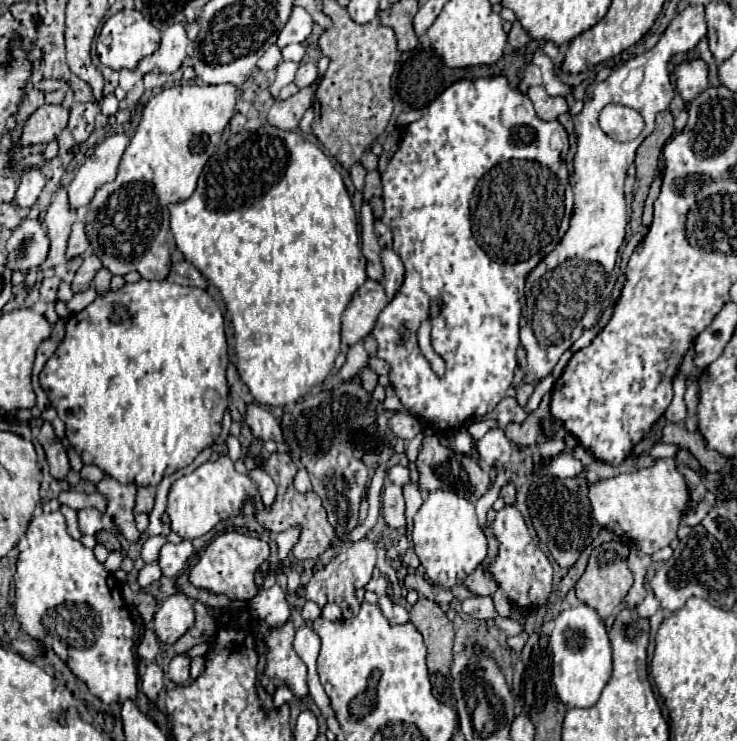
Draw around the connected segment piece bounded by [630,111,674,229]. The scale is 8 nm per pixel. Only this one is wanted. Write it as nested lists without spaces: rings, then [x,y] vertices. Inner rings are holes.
[[[662,111],[656,115],[656,129],[644,139],[644,143],[636,151],[636,187],[634,187],[634,201],[632,201],[632,219],[630,227],[636,229],[642,225],[642,207],[648,195],[650,183],[654,179],[654,171],[658,167],[658,157],[666,141],[674,135],[672,127],[672,113]]]

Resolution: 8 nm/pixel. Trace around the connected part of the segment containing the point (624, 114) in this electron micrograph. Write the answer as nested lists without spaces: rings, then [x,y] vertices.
[[[610,103],[600,112],[602,131],[616,141],[632,141],[644,128],[642,116],[630,107]]]

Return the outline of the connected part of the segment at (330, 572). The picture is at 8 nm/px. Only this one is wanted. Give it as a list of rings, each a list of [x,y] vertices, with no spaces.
[[[360,539],[352,543],[348,549],[344,549],[340,555],[336,555],[324,569],[312,575],[302,595],[318,603],[320,607],[324,607],[326,603],[336,603],[340,605],[344,617],[350,619],[352,615],[358,615],[360,611],[360,601],[356,599],[356,587],[364,587],[372,579],[374,565],[376,565],[376,545],[370,539]]]

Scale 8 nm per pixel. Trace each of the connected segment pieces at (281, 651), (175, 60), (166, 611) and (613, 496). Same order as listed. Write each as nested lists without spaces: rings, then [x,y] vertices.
[[[288,621],[286,625],[278,629],[270,629],[266,633],[266,645],[268,645],[268,655],[266,655],[266,671],[262,677],[262,685],[274,693],[280,683],[288,683],[294,691],[294,697],[306,697],[308,695],[308,685],[306,685],[306,665],[304,661],[296,655],[294,647],[294,625]]]
[[[171,24],[162,33],[160,47],[150,57],[142,59],[138,63],[138,69],[144,73],[152,69],[158,69],[160,73],[174,73],[176,69],[180,69],[182,61],[186,59],[186,47],[188,47],[188,37],[184,25]]]
[[[184,593],[170,595],[154,613],[152,625],[154,633],[160,643],[172,645],[176,643],[194,623],[194,609],[192,599],[188,599]]]
[[[658,459],[652,467],[594,483],[592,491],[588,491],[588,499],[600,527],[610,529],[618,539],[638,547],[640,555],[652,555],[670,545],[676,537],[690,495],[684,475],[676,469],[674,459]]]

